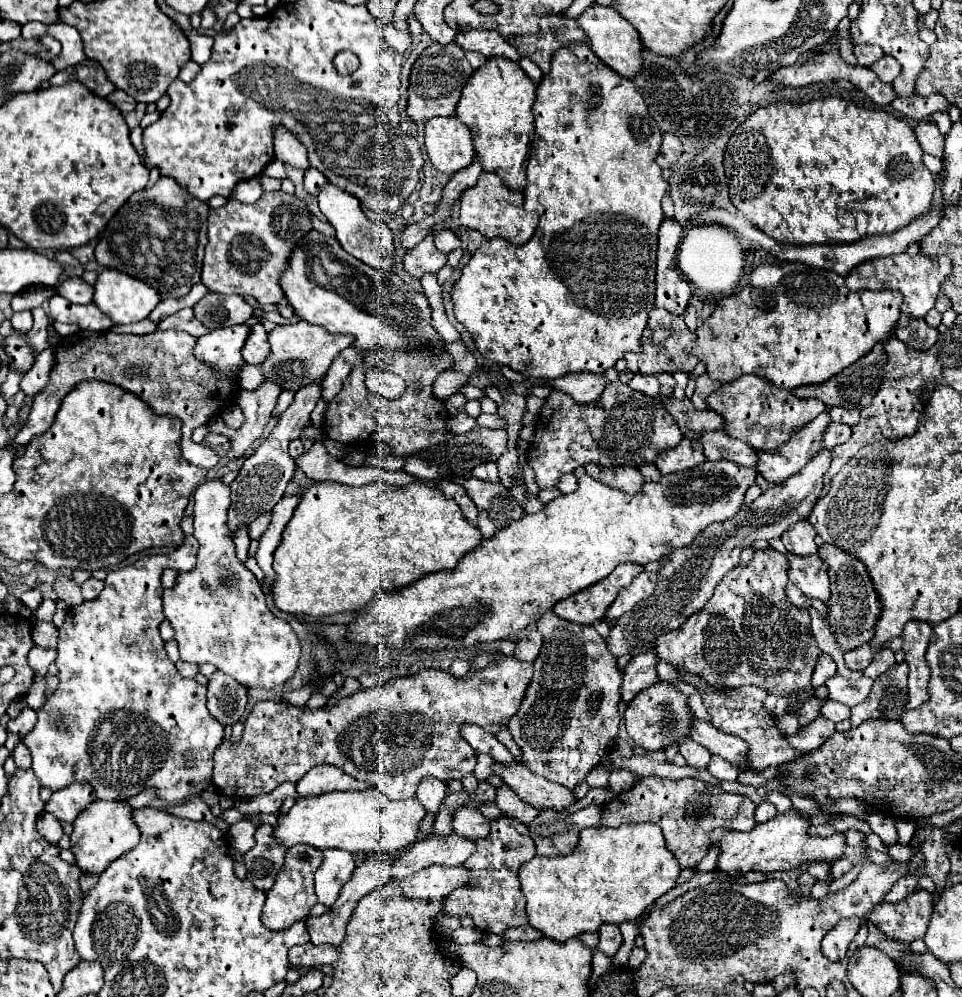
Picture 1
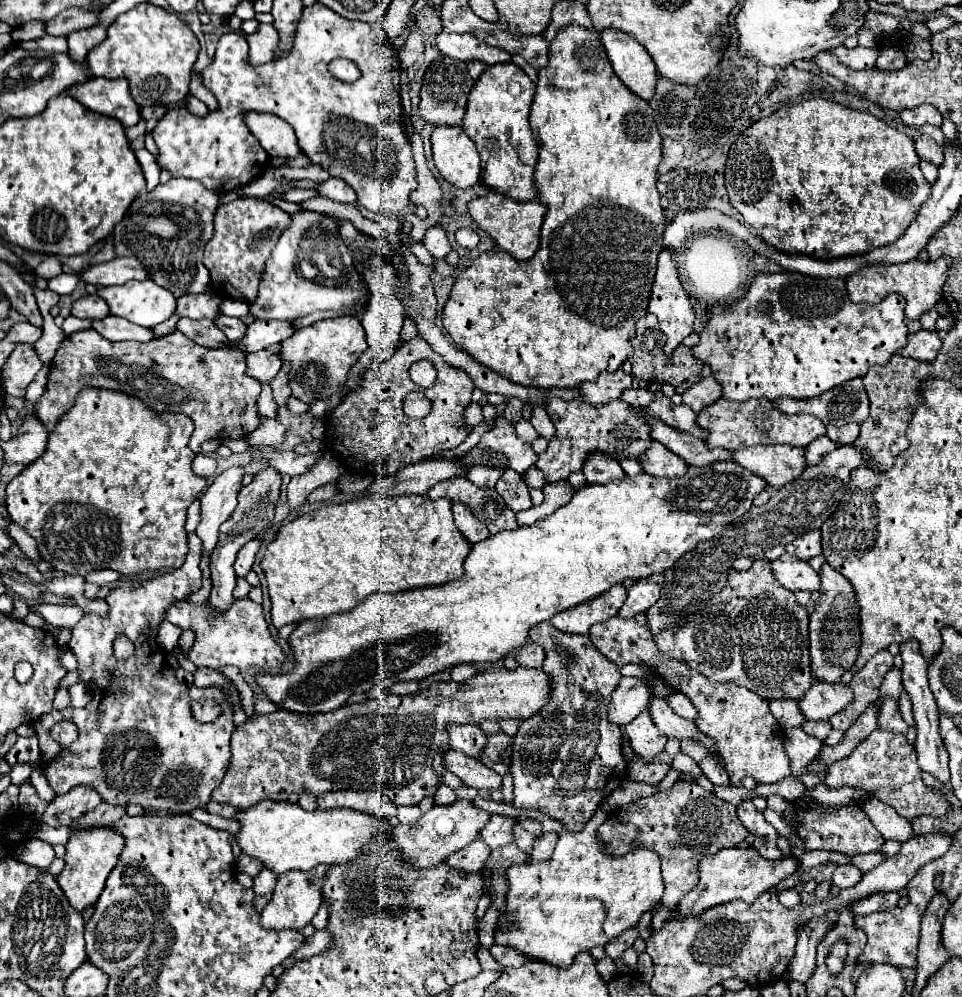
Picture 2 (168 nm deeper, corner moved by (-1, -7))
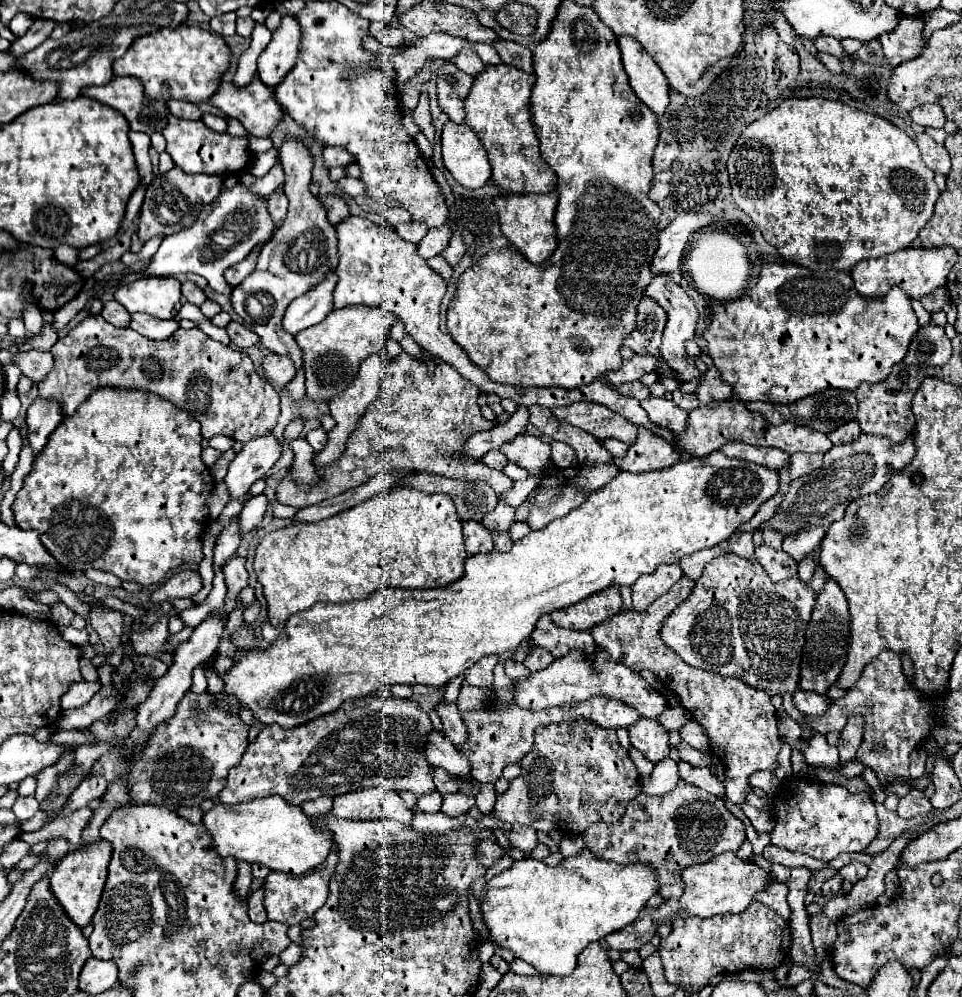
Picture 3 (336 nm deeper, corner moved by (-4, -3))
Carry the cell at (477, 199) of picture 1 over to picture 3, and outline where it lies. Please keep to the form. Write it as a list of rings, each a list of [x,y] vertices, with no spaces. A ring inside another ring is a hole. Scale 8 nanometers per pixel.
[[[551,191],[545,195],[499,195],[493,201],[495,201],[495,209],[499,215],[499,225],[501,225],[503,235],[531,263],[545,261],[553,253],[553,247],[557,245],[555,225],[553,225],[553,215],[555,215],[555,207],[557,207],[557,193]]]

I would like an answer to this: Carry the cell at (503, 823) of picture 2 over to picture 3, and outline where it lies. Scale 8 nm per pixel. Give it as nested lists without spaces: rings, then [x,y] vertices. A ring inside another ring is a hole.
[[[513,825],[509,831],[507,831],[507,839],[513,847],[529,853],[533,851],[533,847],[537,845],[537,835],[535,835],[535,829],[531,825]]]

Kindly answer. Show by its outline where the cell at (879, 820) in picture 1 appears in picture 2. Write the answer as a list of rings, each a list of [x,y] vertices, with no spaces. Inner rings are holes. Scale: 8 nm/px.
[[[790,803],[784,811],[784,819],[792,825],[796,835],[804,843],[804,851],[836,851],[844,855],[858,855],[858,853],[872,853],[878,851],[884,843],[884,837],[878,833],[878,829],[872,825],[864,809],[858,805],[844,805],[844,807],[828,807],[822,803],[814,803],[812,807]]]

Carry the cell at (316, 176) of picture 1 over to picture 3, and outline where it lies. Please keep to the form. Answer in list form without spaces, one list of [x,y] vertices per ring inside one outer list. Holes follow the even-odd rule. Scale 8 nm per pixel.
[[[325,147],[323,149],[323,165],[327,169],[331,167],[345,167],[353,161],[353,157],[347,151],[341,151],[339,147]]]

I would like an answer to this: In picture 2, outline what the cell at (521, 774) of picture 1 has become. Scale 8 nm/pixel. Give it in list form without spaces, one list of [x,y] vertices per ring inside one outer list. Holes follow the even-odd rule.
[[[450,749],[444,753],[444,767],[452,771],[466,787],[488,789],[488,791],[502,789],[502,777],[474,757],[468,757]]]

